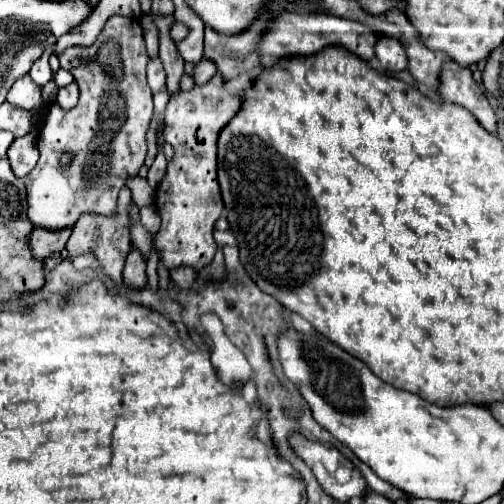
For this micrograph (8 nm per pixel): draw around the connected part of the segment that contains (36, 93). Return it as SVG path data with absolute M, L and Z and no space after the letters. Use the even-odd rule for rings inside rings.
M24 76L12 84L8 90L8 102L26 110L36 108L42 102L42 88L30 80L30 76Z

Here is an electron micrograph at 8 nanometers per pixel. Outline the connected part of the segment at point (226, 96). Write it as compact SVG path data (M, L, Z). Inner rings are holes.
M220 74L204 86L194 86L188 92L172 96L168 102L164 140L172 144L174 160L168 162L166 176L156 190L156 210L162 216L162 228L154 238L158 258L168 270L178 266L202 270L214 258L216 242L212 230L224 208L216 180L216 138L240 110L240 102L242 98L238 94L222 88Z

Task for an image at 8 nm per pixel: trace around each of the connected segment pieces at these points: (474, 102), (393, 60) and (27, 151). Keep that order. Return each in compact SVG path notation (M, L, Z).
M452 58L444 60L444 66L440 72L438 96L444 102L454 102L454 104L460 104L466 110L470 110L474 114L474 118L488 132L496 130L496 114L494 114L484 90L472 78L470 68L460 66Z
M380 36L374 46L374 54L384 72L400 72L406 68L406 52L396 38Z
M36 134L20 136L12 142L8 148L8 160L12 166L12 172L18 178L24 178L38 162L38 150L36 150Z

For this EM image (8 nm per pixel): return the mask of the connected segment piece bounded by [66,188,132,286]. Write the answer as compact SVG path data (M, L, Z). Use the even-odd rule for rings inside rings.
M122 188L120 196L118 196L118 214L114 218L96 216L96 214L84 214L76 222L76 226L72 230L72 236L70 236L68 244L66 244L66 250L68 250L70 258L76 258L76 256L86 254L86 252L92 252L96 256L96 260L100 262L100 268L104 270L104 274L116 286L122 286L122 268L124 268L124 262L126 262L126 256L128 256L128 246L130 246L130 216L128 216L130 206L132 206L130 190Z

